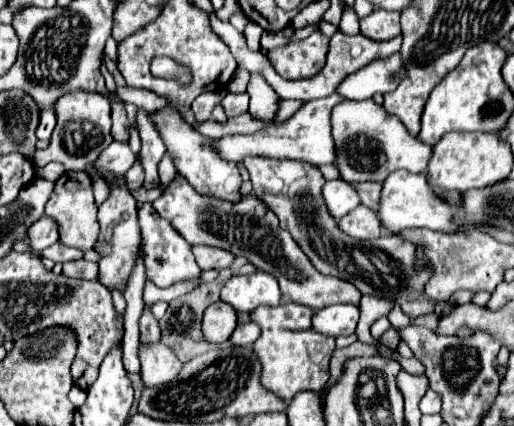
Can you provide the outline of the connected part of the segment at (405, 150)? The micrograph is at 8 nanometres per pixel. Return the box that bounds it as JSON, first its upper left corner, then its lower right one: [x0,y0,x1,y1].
[330,100,432,182]

